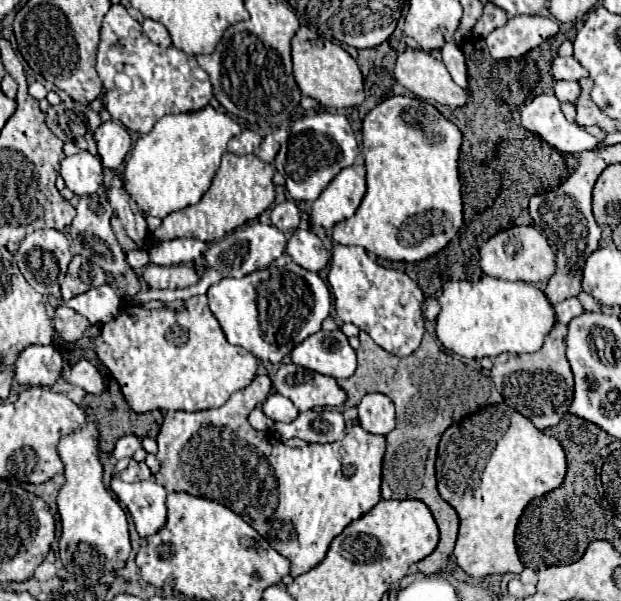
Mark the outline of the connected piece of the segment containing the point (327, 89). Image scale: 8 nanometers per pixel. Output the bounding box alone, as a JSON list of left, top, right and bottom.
[292,26,364,108]

